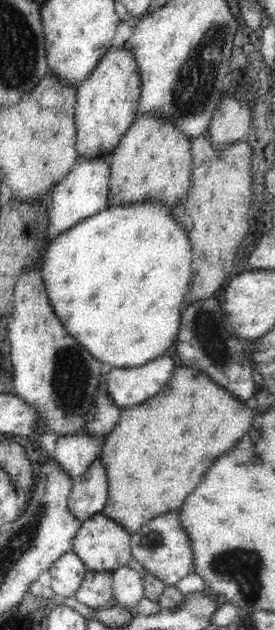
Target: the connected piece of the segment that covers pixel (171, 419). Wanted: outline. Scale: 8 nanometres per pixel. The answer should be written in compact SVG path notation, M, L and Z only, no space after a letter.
M177 367L171 378L166 382L166 385L149 401L123 409L120 413L120 418L115 429L108 435L108 438L103 444L103 450L101 452L100 461L107 471L108 482L108 499L106 505L102 510L105 516L108 516L111 520L114 520L117 524L120 524L129 534L135 534L145 523L175 510L183 504L183 501L197 488L197 484L203 480L207 468L213 464L213 460L217 456L221 456L223 452L227 452L227 448L233 448L237 442L242 439L246 439L246 434L250 430L253 424L253 418L257 416L257 411L253 408L249 408L249 403L241 403L241 401L235 399L232 394L229 394L224 388L221 388L218 384L215 384L209 378L209 376L203 376L203 374L197 374L195 368Z

